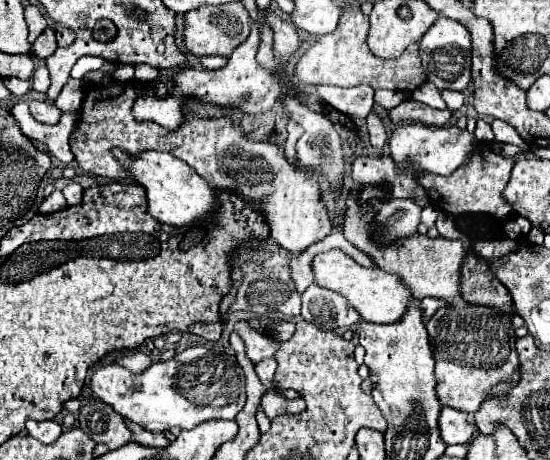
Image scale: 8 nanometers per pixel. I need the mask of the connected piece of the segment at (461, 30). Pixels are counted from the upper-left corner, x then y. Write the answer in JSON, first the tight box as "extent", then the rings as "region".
{"extent":[420,17,472,91],"region":[[[440,17],[420,39],[420,55],[428,81],[432,81],[438,89],[464,91],[470,83],[470,47],[472,41],[468,29],[458,21]]]}

